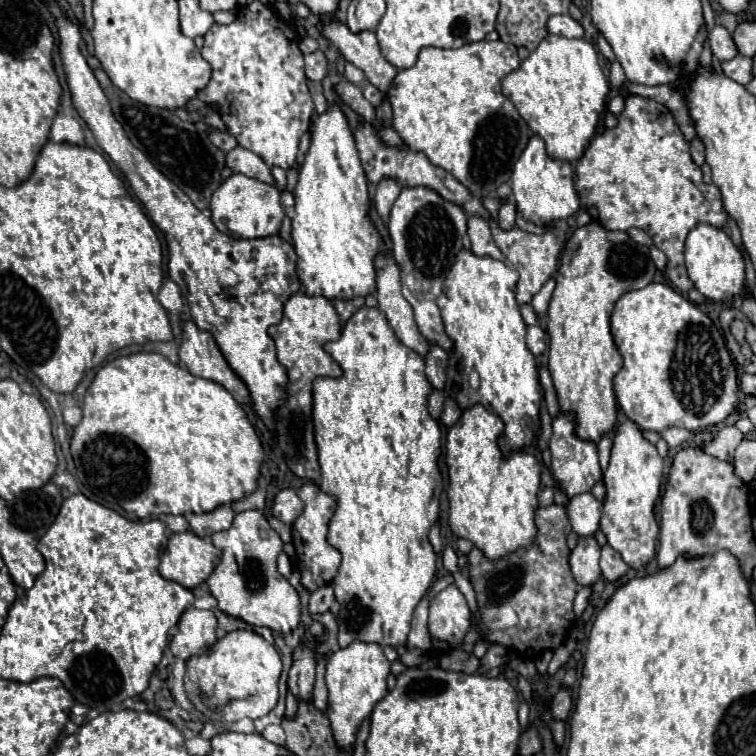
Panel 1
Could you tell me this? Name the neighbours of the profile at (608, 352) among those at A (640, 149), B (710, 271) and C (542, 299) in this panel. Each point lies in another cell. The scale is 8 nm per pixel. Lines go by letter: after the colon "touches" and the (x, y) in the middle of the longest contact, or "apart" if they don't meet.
A: touches (610, 229)
B: apart
C: touches (551, 297)

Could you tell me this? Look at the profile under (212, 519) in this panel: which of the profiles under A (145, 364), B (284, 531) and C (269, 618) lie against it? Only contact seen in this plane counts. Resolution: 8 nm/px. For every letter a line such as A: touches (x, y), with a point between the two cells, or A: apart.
A: touches (207, 511)
B: apart
C: touches (224, 529)

